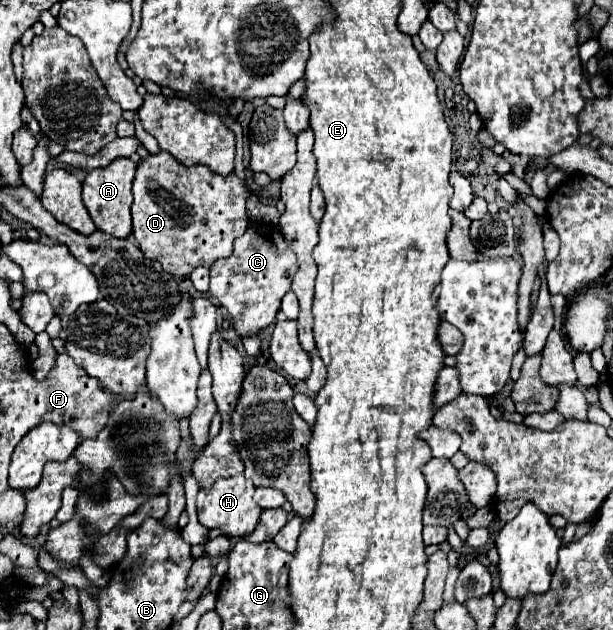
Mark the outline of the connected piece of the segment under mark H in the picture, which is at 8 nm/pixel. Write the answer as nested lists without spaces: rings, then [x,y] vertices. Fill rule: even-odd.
[[[236,474],[230,478],[220,478],[218,482],[214,482],[214,486],[198,492],[196,508],[198,508],[200,524],[206,526],[208,530],[220,528],[230,538],[248,536],[256,528],[258,518],[262,514],[262,510],[258,510],[258,504],[254,502],[252,494],[254,494],[254,484],[250,480],[246,480],[242,474]]]

